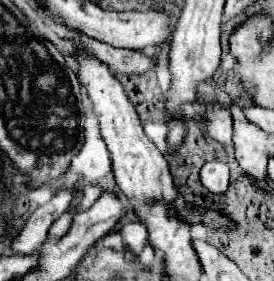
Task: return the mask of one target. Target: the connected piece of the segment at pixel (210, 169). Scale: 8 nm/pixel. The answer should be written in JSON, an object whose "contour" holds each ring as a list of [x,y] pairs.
{"contour":[[[210,161],[200,171],[200,181],[212,193],[224,193],[228,189],[228,165],[222,161]]]}

